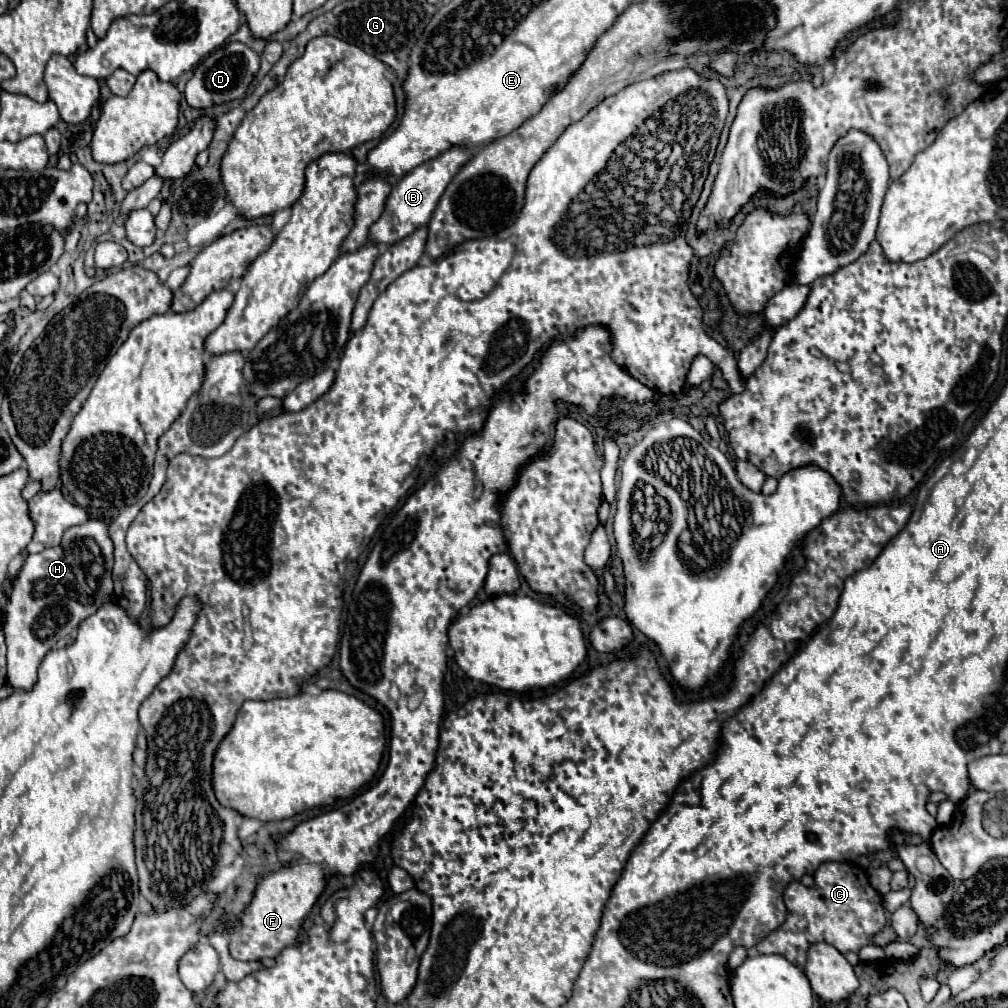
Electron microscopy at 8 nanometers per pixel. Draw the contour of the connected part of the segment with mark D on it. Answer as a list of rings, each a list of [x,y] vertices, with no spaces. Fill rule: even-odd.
[[[229,42],[219,50],[215,50],[213,54],[209,54],[197,66],[193,78],[185,86],[185,100],[191,108],[211,108],[215,104],[241,100],[247,94],[257,70],[259,70],[259,54],[251,50],[247,44]]]

